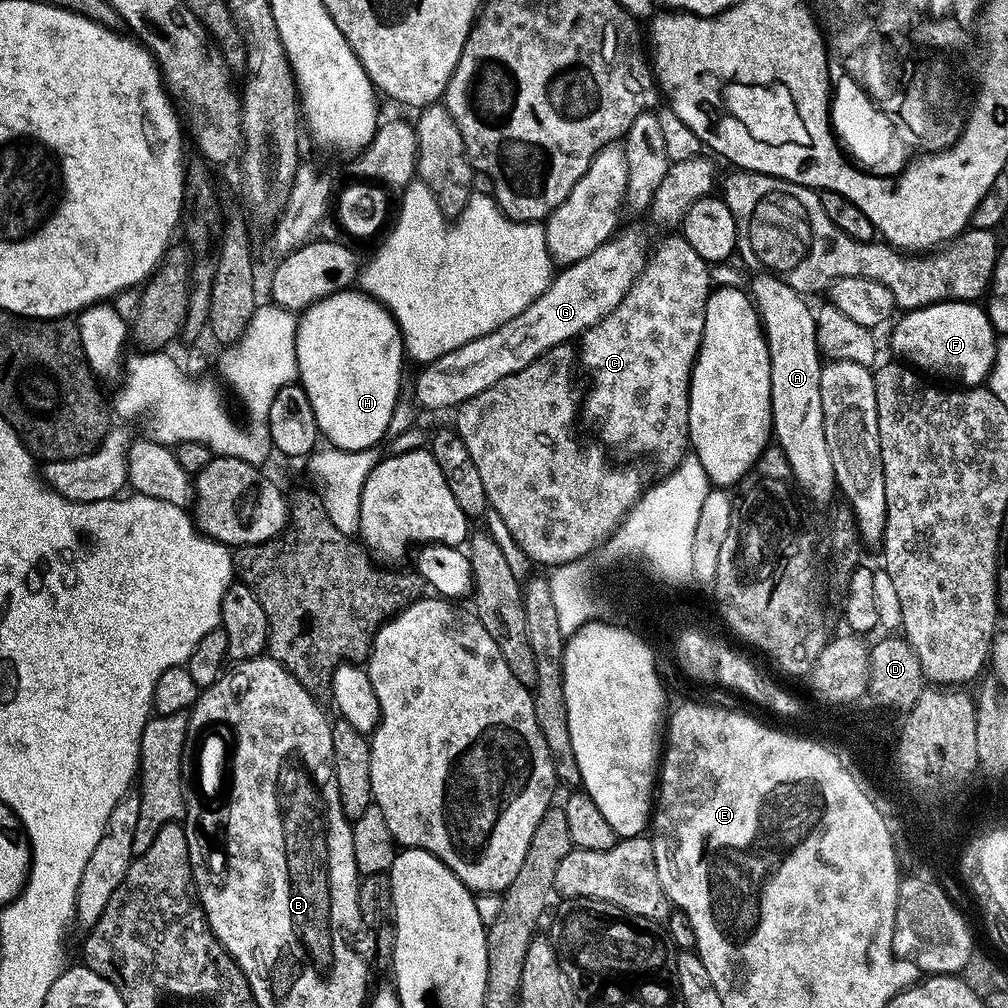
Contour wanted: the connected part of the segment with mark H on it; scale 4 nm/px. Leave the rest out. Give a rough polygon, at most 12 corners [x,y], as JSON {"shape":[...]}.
{"shape":[[360,290],[296,326],[320,435],[377,447],[402,400],[395,317]]}

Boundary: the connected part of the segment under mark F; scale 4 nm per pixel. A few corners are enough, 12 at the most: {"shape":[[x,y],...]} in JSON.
{"shape":[[981,305],[905,313],[892,348],[981,387],[998,334]]}

